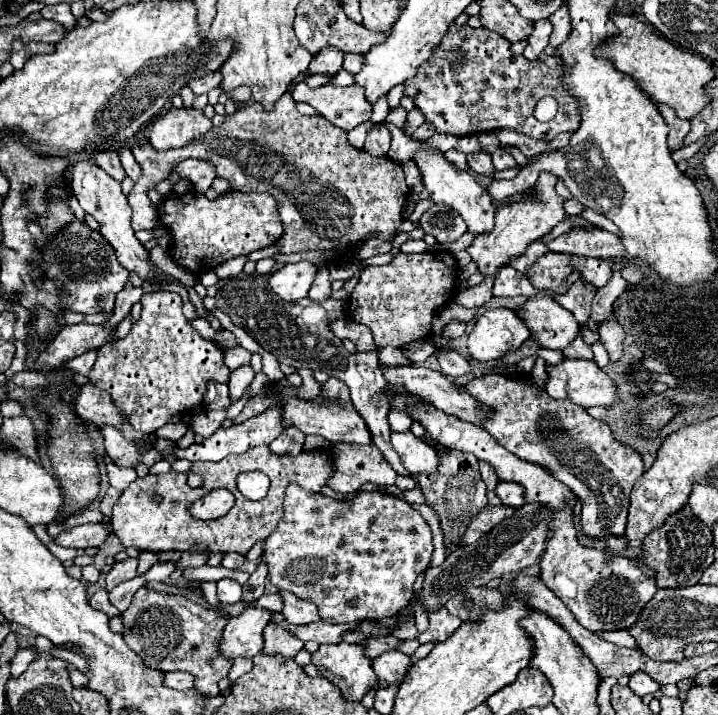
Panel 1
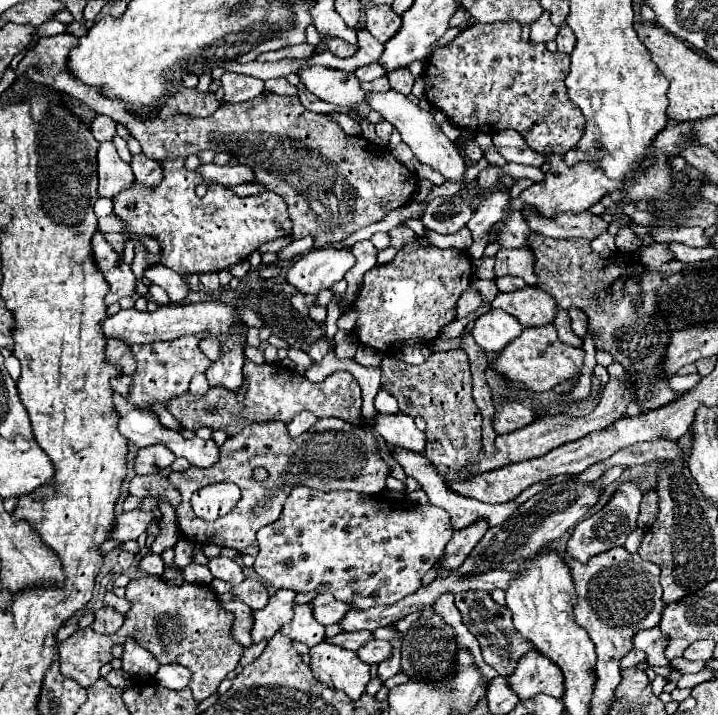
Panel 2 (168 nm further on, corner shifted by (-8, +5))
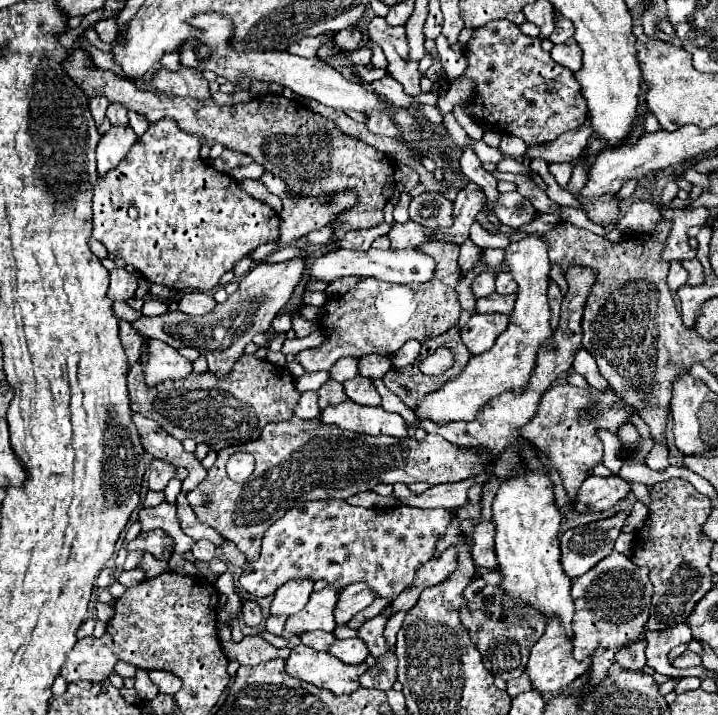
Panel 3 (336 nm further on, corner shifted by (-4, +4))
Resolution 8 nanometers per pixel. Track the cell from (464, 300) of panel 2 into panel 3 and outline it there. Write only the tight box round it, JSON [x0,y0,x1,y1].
[473,273,495,297]

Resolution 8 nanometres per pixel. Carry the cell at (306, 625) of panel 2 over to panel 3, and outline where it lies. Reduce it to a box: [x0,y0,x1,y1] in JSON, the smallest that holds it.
[285,587,339,635]

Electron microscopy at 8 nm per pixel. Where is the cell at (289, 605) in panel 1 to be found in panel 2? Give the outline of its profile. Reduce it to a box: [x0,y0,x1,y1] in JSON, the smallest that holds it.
[309,594,351,626]

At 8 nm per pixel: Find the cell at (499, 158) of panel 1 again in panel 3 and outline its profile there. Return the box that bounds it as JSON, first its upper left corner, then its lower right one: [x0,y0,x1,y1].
[525,115,593,163]

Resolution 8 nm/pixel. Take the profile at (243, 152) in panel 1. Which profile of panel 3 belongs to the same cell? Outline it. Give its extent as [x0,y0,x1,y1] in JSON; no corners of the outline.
[65,51,393,239]

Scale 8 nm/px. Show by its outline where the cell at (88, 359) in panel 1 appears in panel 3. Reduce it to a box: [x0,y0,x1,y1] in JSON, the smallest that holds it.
[119,321,145,365]

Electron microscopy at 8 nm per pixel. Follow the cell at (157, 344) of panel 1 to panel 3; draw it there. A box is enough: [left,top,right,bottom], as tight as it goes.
[143,341,191,385]

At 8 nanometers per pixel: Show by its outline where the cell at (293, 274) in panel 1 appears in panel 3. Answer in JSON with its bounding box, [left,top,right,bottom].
[311,249,435,285]

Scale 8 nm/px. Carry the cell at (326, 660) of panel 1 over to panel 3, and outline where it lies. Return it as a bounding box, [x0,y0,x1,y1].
[285,645,367,695]

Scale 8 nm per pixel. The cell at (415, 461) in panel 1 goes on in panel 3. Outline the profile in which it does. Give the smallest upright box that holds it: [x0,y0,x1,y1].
[317,401,407,437]

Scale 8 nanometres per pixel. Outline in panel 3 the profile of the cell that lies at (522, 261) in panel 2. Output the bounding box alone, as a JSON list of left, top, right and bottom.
[415,233,553,425]

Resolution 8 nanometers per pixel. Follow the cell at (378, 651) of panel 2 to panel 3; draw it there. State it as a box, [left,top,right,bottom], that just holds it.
[327,637,369,663]

